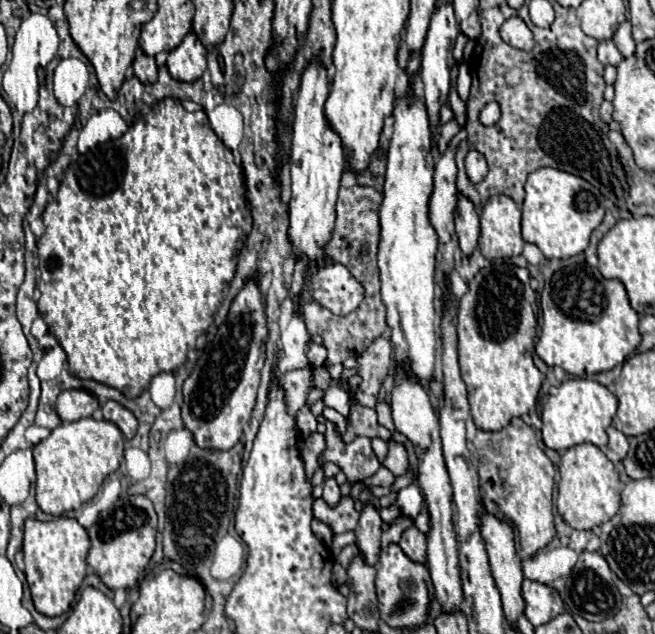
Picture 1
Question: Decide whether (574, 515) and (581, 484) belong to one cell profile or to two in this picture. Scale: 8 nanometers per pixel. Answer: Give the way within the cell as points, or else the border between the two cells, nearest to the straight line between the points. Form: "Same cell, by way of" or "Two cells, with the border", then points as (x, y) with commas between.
Same cell, by way of (575, 501)

